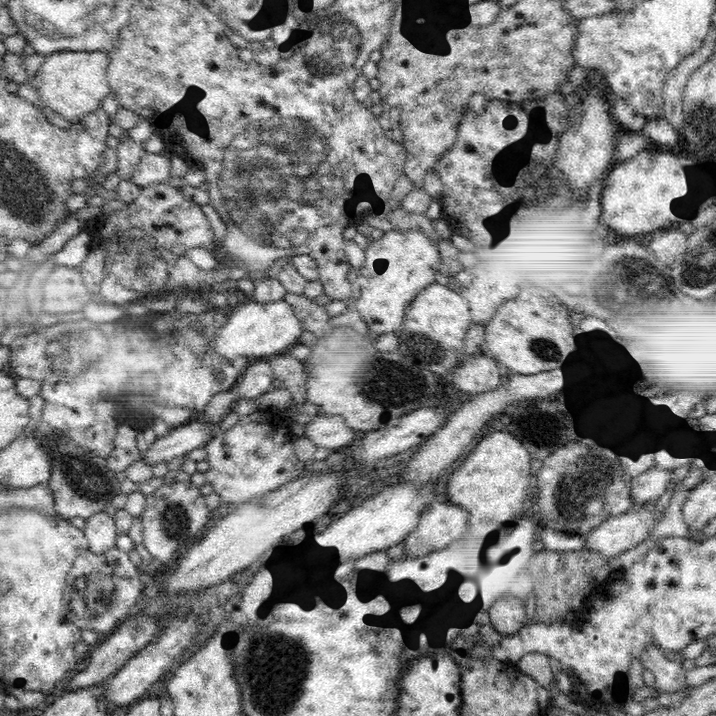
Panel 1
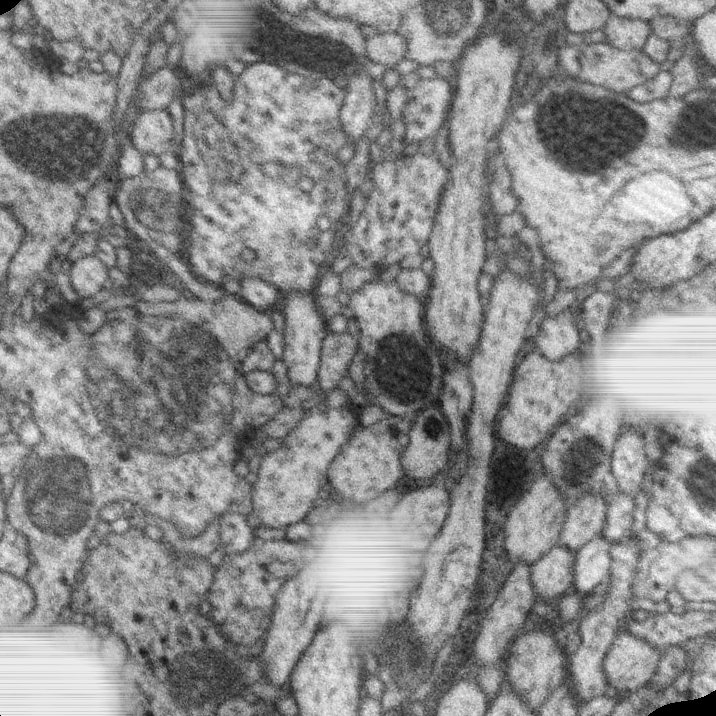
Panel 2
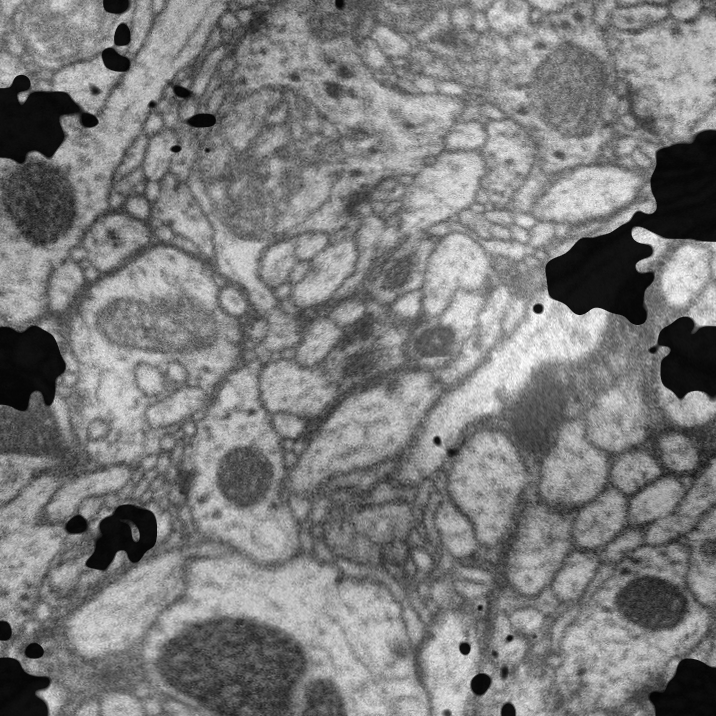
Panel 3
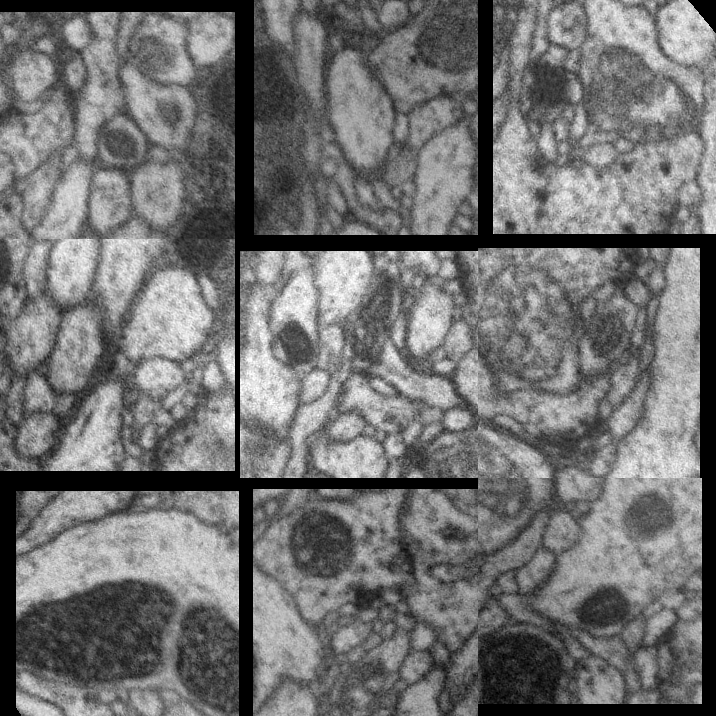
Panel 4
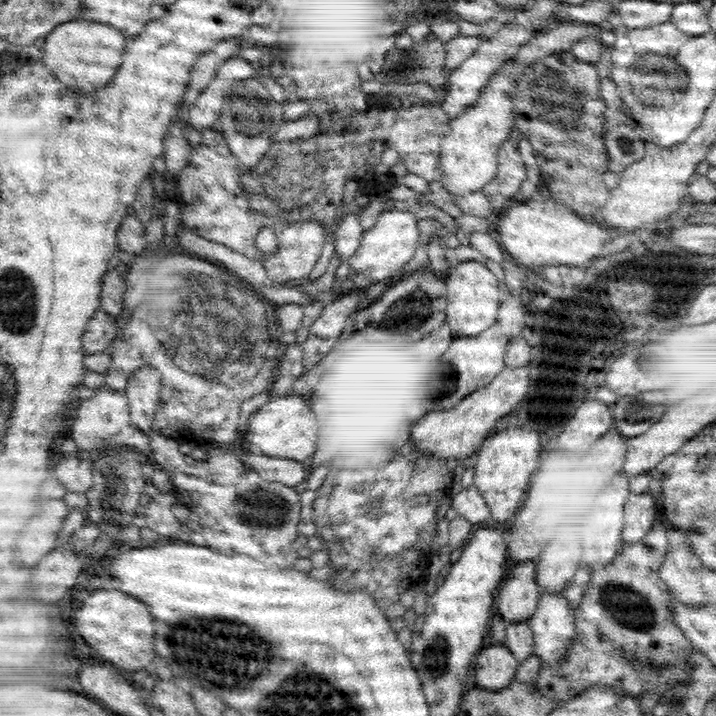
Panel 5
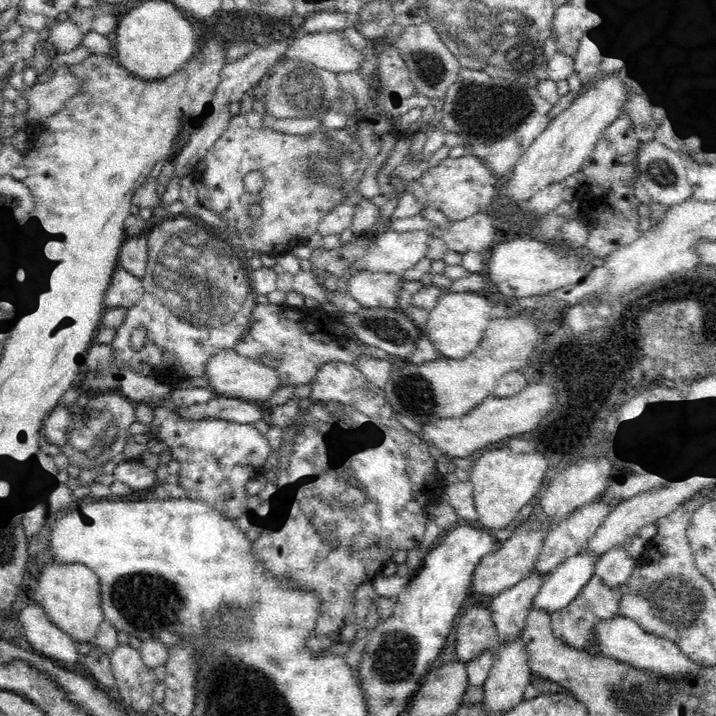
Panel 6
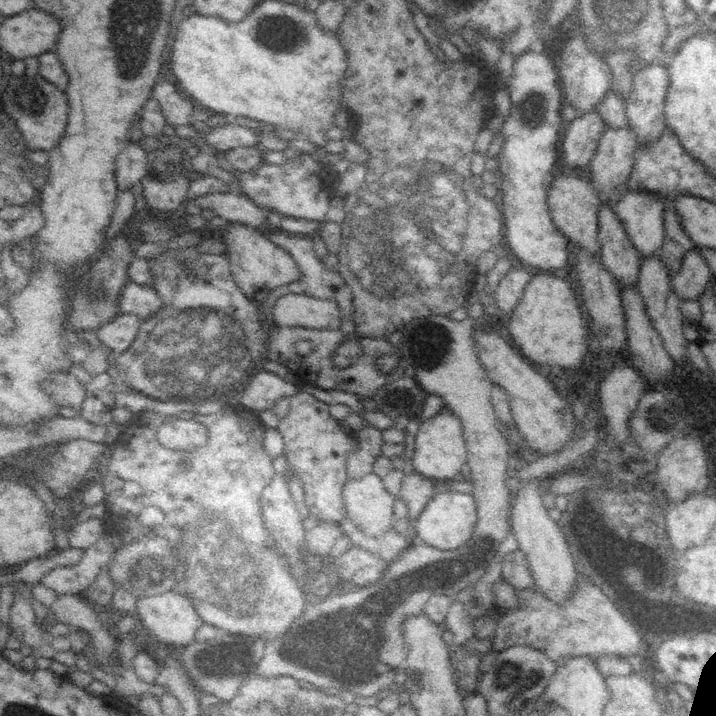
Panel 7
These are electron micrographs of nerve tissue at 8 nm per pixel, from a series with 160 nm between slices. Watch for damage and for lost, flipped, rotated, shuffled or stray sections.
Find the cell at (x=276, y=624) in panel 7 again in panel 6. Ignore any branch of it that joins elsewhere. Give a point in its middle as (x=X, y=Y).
(x=293, y=207)

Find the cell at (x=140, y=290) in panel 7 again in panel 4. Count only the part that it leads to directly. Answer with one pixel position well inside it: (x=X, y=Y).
(x=530, y=577)

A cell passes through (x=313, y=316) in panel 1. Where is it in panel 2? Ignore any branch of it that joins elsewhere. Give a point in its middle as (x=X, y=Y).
(x=337, y=352)

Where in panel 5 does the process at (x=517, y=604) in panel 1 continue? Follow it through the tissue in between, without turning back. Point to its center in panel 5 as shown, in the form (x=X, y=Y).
(x=496, y=665)

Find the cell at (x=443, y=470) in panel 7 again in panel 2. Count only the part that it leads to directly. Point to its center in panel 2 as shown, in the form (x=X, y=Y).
(x=369, y=466)

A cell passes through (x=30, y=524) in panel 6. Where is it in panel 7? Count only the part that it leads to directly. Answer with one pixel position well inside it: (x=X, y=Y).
(x=177, y=110)

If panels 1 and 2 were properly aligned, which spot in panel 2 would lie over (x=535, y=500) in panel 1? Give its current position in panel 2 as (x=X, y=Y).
(x=570, y=421)

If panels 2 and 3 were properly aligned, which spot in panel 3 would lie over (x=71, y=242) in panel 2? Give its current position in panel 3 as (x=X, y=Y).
(x=120, y=158)

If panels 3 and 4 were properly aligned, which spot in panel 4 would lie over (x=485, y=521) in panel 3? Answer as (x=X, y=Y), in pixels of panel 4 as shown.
(x=145, y=354)

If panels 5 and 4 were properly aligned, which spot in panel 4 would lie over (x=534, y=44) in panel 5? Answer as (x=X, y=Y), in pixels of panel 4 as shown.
(x=510, y=12)

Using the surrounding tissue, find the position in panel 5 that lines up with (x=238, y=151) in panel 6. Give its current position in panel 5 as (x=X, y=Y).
(x=217, y=179)

